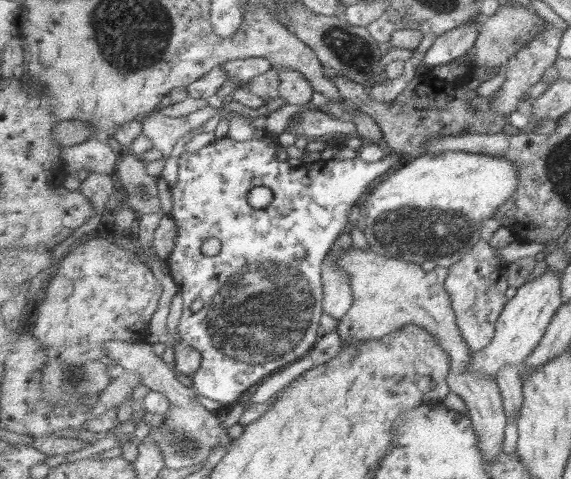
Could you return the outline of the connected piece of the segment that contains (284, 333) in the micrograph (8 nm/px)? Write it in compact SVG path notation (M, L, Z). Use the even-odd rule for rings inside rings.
M225 136L224 138L221 138L220 140L214 140L210 144L207 144L205 147L201 148L200 150L194 151L193 153L189 151L183 151L183 153L180 155L178 159L178 175L177 175L177 181L176 184L170 188L169 192L172 199L172 210L170 211L170 216L176 221L176 224L178 225L178 236L176 237L176 244L175 249L173 250L173 253L171 254L171 257L169 257L169 260L165 261L167 266L169 267L169 273L170 278L173 280L173 284L175 284L180 290L182 294L183 299L183 309L182 309L182 315L181 319L178 325L178 335L180 337L181 343L183 346L191 346L197 351L201 352L202 355L202 364L200 365L200 368L197 370L197 373L194 375L193 379L193 387L196 390L196 393L201 395L202 397L208 398L209 400L214 400L216 402L223 405L227 405L230 403L237 402L239 397L249 389L249 387L253 387L255 383L259 383L261 379L266 379L267 375L271 375L273 371L279 371L279 367L283 367L283 365L287 366L287 363L291 361L291 359L299 359L299 357L303 357L303 355L306 355L307 351L311 351L313 347L315 346L315 343L317 343L320 340L321 337L321 326L319 325L319 321L321 321L321 315L323 315L323 287L324 287L324 279L322 275L322 266L325 263L325 259L328 257L328 253L330 252L330 249L334 246L334 244L337 241L337 238L345 231L345 227L347 227L347 221L349 221L349 211L351 211L351 207L357 203L357 199L359 197L363 197L365 193L369 193L371 190L371 185L373 185L373 181L377 181L379 177L383 177L383 175L389 175L391 174L391 171L393 169L397 170L402 164L405 164L405 162L409 159L407 156L394 153L394 154L387 154L384 155L380 160L377 160L375 162L365 162L363 159L360 159L357 155L355 158L348 159L348 160L316 160L314 162L305 162L301 165L297 166L296 168L291 168L291 165L287 163L286 161L279 161L277 159L277 145L279 143L277 141L262 141L259 139L255 139L254 137L250 140L245 141L235 141L231 138L228 138L228 136ZM260 185L264 185L265 187L269 187L269 189L273 190L273 193L275 194L273 203L271 203L269 208L265 209L258 209L255 210L252 206L252 203L249 201L249 194L250 191L254 187L259 187ZM207 237L216 237L221 241L221 249L220 252L217 254L217 256L209 257L209 255L204 255L203 251L201 251L201 245L203 245L203 239L207 239Z

